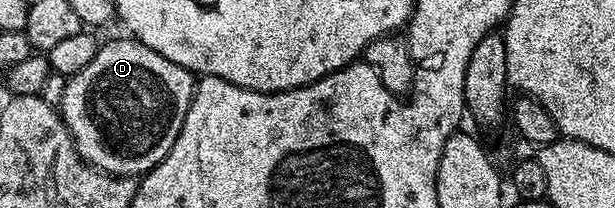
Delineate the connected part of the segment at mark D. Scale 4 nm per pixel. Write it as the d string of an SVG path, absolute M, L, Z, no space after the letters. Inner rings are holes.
M131 36L104 42L100 51L82 68L82 72L71 75L66 92L59 104L60 117L68 125L69 132L83 162L101 170L104 174L115 174L118 178L136 178L148 173L170 152L180 131L182 120L192 103L194 75L192 71L158 56L146 44Z

